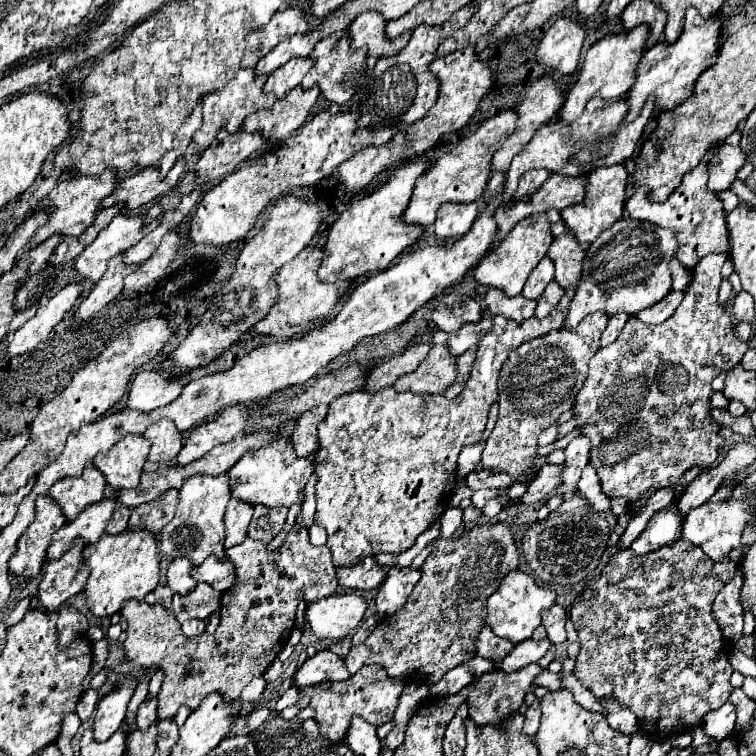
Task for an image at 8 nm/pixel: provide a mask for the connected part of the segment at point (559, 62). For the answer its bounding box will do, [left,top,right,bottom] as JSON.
[538,18,586,74]

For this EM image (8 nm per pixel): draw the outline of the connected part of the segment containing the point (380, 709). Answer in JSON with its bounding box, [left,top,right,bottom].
[300,666,404,742]

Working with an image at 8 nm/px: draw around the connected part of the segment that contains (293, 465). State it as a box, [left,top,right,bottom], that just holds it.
[228,434,314,506]

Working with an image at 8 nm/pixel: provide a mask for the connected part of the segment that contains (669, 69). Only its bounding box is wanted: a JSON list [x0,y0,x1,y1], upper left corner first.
[624,8,722,122]

